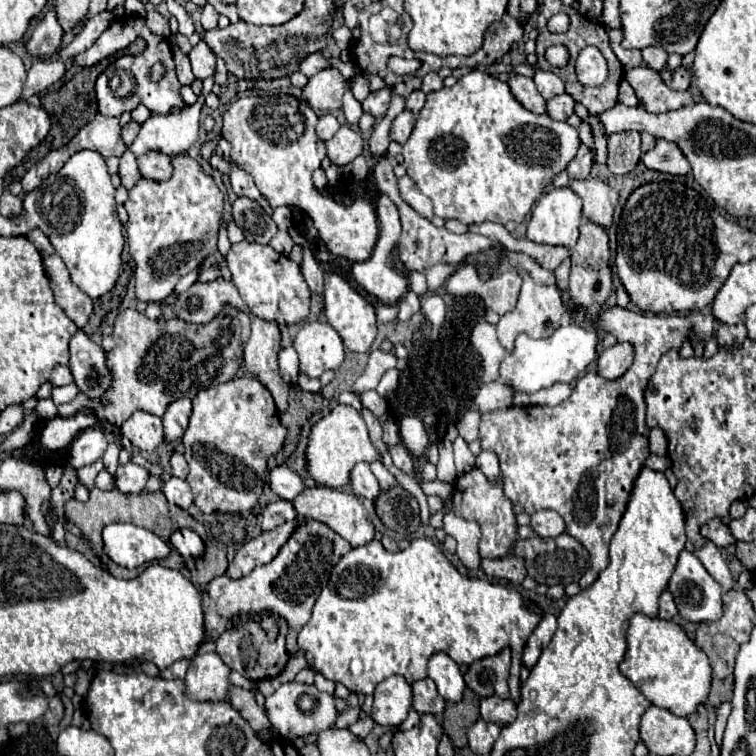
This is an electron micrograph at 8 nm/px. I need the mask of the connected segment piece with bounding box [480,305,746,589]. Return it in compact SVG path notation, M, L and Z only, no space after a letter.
M618 305L604 309L598 315L584 315L590 325L596 325L598 329L604 329L612 335L616 335L618 341L628 341L636 349L636 361L632 367L618 379L610 381L604 379L596 372L589 372L576 381L576 387L572 395L562 401L556 407L506 407L506 409L496 409L490 413L482 413L480 419L480 445L484 451L492 449L498 459L500 459L500 471L502 471L502 481L504 481L504 495L512 501L524 507L528 515L540 511L540 509L554 509L560 513L560 517L566 521L566 533L578 539L586 551L590 553L590 569L584 573L578 581L580 589L590 587L598 573L606 569L608 565L608 543L612 535L618 529L618 521L622 519L630 491L634 489L634 481L644 467L646 457L650 455L648 451L648 427L646 427L646 409L644 409L644 385L648 383L648 377L654 373L658 359L662 353L668 349L680 349L682 343L686 341L688 329L694 331L694 343L700 339L708 341L712 333L716 333L720 345L740 345L746 339L746 325L726 325L716 321L710 313L692 313L688 317L678 317L678 315L646 315L642 311L632 311L632 309L622 309Z

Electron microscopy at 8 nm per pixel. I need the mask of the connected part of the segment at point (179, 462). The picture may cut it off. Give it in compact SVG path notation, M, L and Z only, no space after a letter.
M174 453L170 463L172 463L172 475L176 475L180 479L188 477L188 463L186 463L186 459L184 459L182 453Z

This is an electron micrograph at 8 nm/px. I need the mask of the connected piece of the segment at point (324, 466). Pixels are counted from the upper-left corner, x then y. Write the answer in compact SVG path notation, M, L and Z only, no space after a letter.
M336 405L328 415L324 415L318 423L314 423L308 447L306 447L306 473L324 487L338 489L350 483L350 471L358 461L380 461L380 453L372 445L368 437L368 429L364 419L348 405Z

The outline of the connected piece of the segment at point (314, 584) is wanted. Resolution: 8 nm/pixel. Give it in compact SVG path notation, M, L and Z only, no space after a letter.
M308 519L296 529L296 533L288 539L284 549L280 549L280 553L268 565L254 569L250 575L242 579L230 579L226 575L214 577L208 585L200 587L206 641L214 641L222 631L228 629L228 623L232 623L232 619L238 615L270 611L282 615L288 621L290 633L286 637L286 649L290 655L294 655L298 651L296 633L302 629L302 625L308 623L312 607L322 587L328 583L332 567L350 549L350 543L342 539L338 533L334 533L330 527Z

